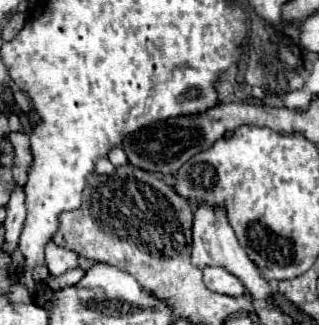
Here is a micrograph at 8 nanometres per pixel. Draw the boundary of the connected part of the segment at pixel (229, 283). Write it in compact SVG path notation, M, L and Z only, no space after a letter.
M219 266L205 268L203 282L209 290L219 292L219 294L227 294L227 296L243 296L245 294L245 286L233 274L229 274L225 268L219 268Z

